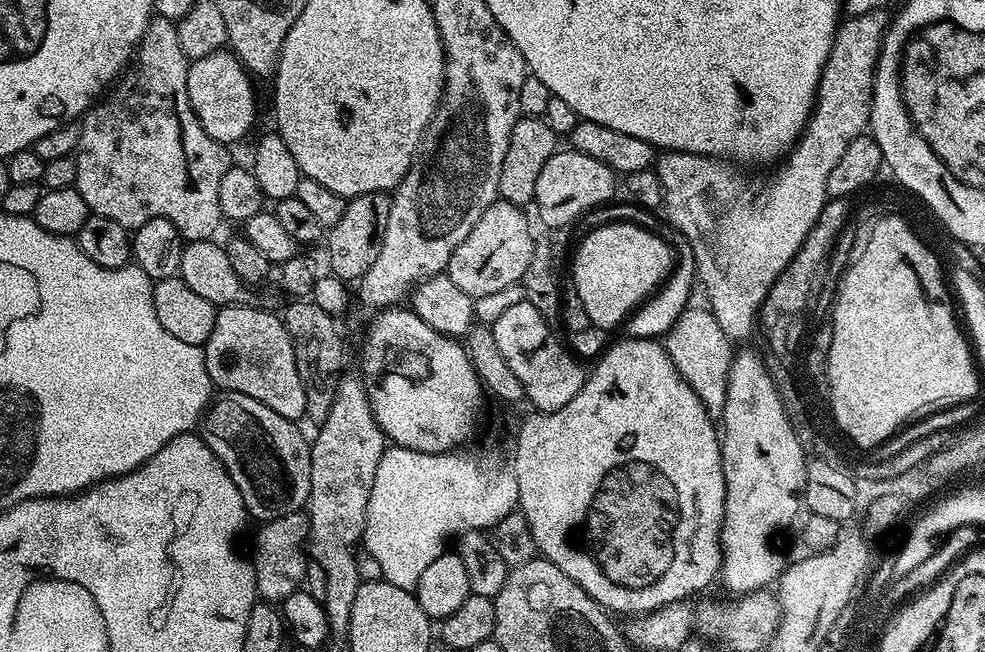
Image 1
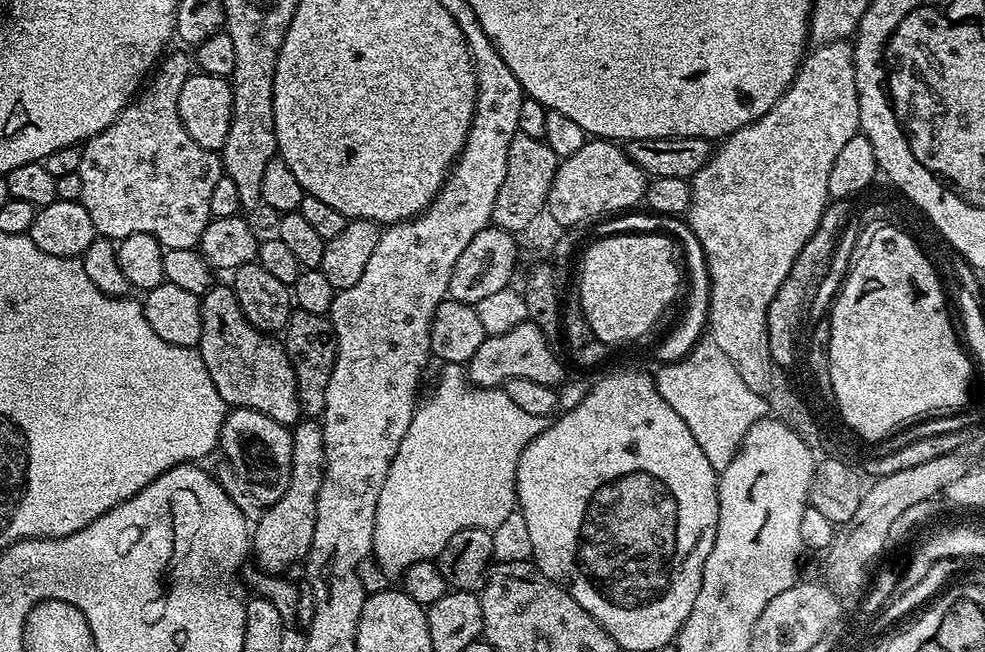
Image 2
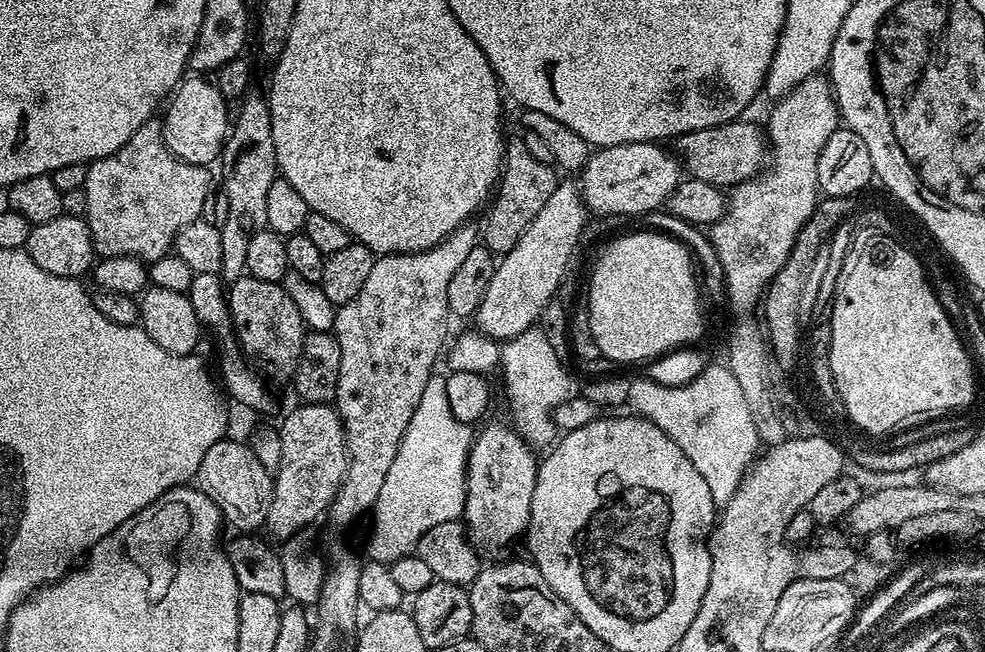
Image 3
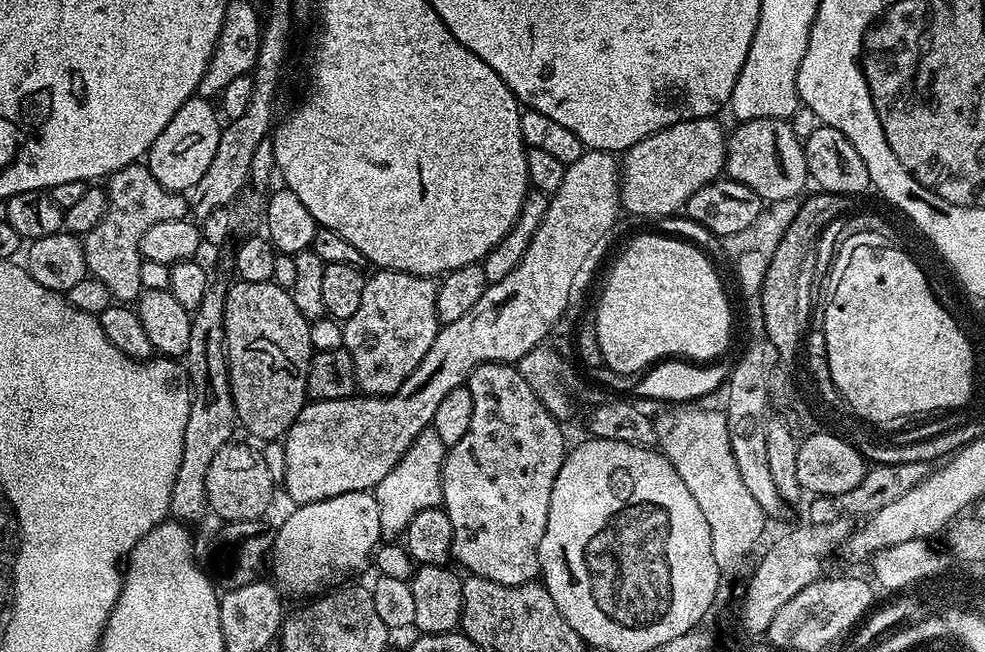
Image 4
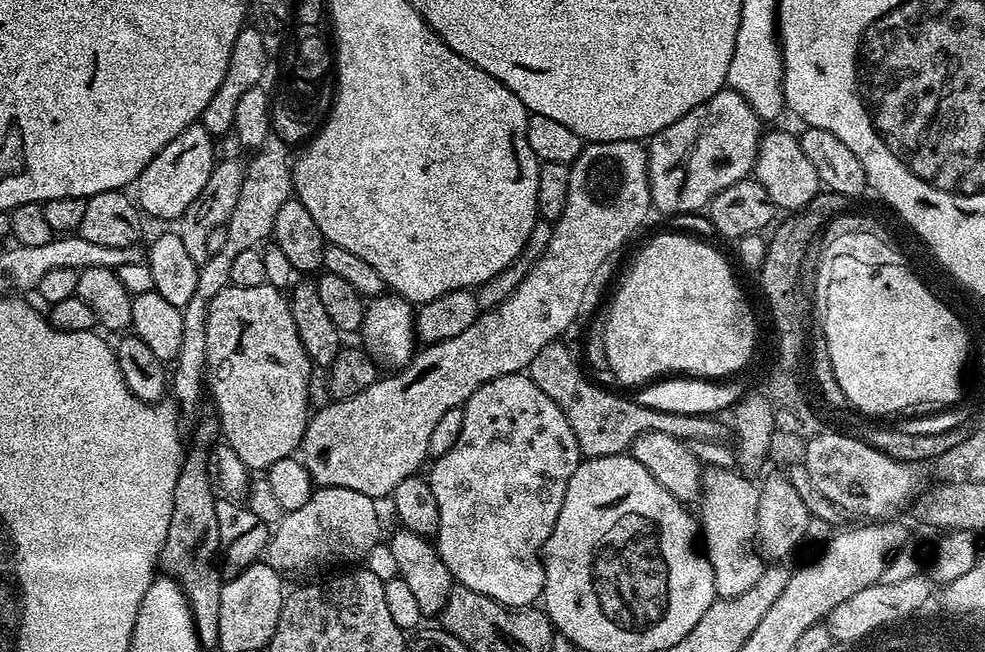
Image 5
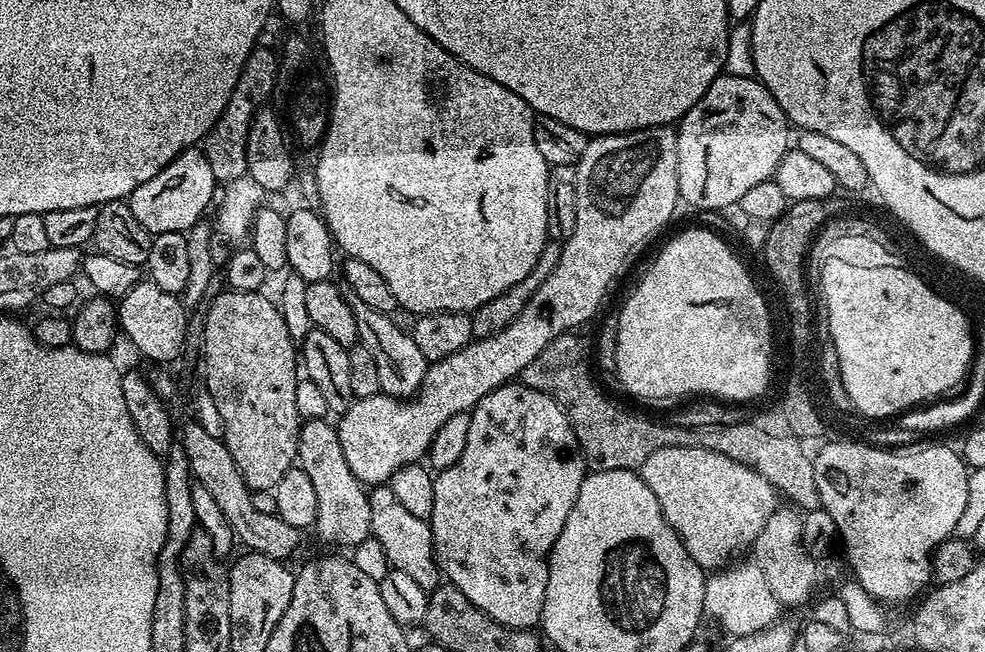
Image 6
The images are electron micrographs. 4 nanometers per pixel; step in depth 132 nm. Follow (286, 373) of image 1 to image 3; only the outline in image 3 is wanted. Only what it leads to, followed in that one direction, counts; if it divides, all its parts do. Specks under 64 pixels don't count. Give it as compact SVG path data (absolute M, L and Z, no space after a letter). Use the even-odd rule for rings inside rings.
M215 272L195 273L190 282L190 290L186 294L190 298L190 306L194 306L194 314L198 314L201 325L207 331L209 328L220 339L220 376L224 379L225 388L223 391L229 397L232 395L242 407L249 408L252 412L268 412L272 408L272 396L264 389L265 381L257 375L253 365L240 351L240 346L237 344L232 330L232 315L228 313L226 292L223 287L220 289L220 284L222 285L221 277Z

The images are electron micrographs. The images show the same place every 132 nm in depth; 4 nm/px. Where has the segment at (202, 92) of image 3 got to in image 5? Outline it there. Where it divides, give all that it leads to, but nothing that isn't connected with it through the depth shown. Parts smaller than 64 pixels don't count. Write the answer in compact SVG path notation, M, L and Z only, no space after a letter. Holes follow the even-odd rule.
M197 122L191 124L178 138L174 138L160 151L142 170L142 174L134 181L136 188L134 200L145 217L153 216L156 220L179 221L180 216L202 194L202 186L210 179L212 167L215 166L218 153L214 138L206 131L204 125Z

